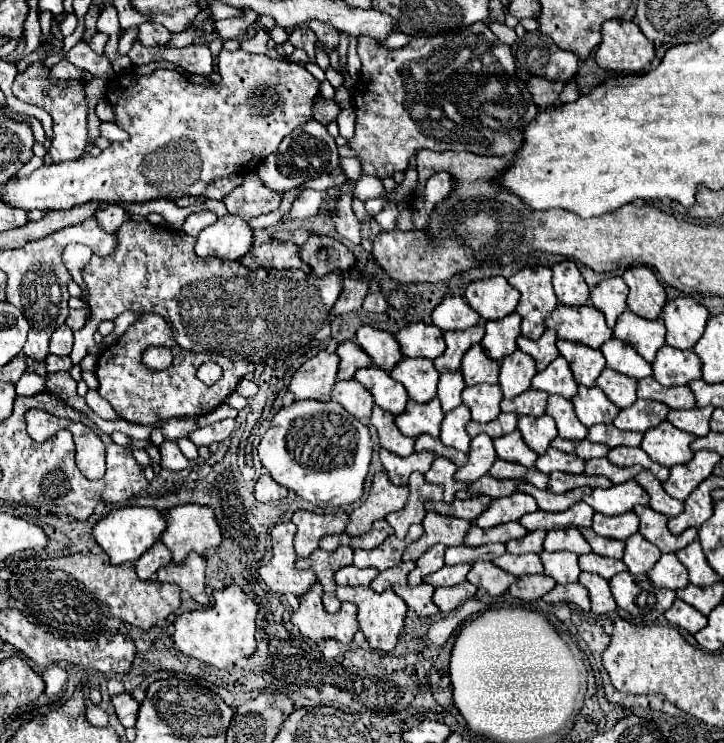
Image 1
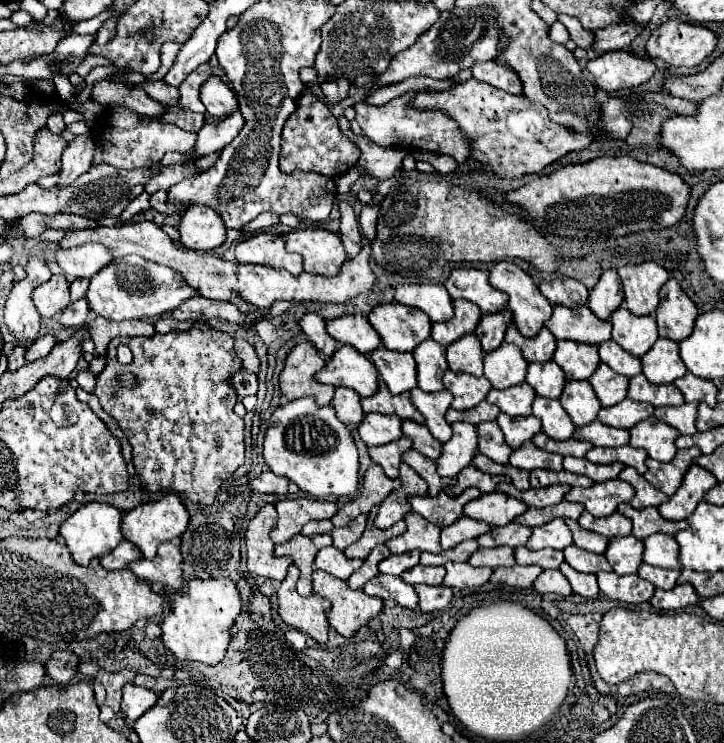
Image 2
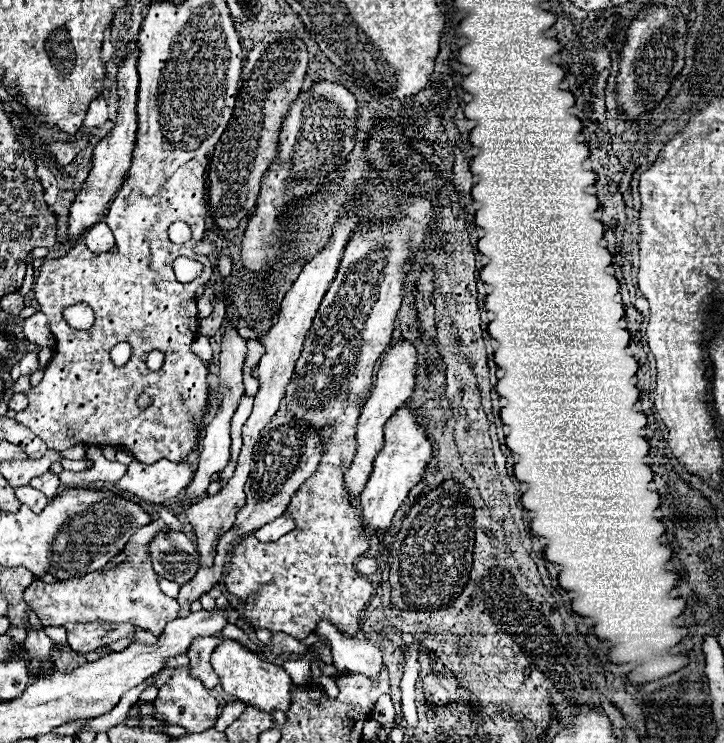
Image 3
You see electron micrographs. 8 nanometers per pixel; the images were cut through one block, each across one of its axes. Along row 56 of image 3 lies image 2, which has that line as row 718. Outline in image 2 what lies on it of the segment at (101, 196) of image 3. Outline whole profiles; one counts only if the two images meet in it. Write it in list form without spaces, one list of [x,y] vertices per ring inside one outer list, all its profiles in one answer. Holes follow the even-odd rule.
[[[126,684],[124,686],[124,698],[122,698],[122,714],[130,720],[138,720],[148,708],[156,704],[158,696],[142,686]]]

